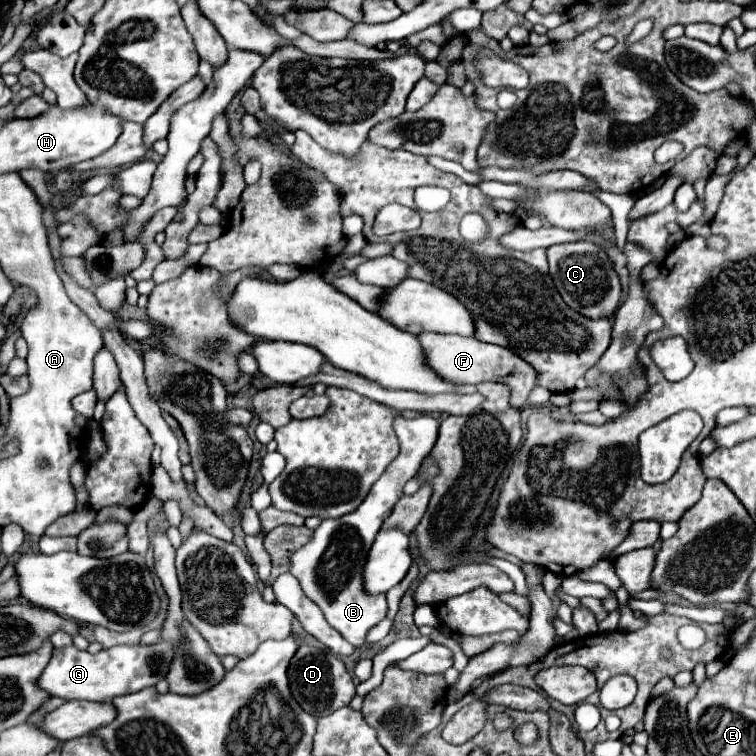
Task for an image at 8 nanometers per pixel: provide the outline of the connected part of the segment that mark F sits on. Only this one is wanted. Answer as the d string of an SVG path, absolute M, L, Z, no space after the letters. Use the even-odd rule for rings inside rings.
M422 333L418 335L418 341L426 351L426 363L430 363L430 369L436 375L442 375L442 379L450 383L464 383L464 385L466 383L478 385L486 381L506 383L510 387L510 405L514 409L522 409L526 405L526 397L536 383L536 371L506 347L482 343L474 337L438 335L438 333Z

